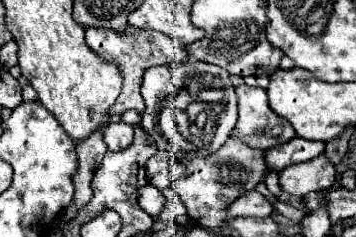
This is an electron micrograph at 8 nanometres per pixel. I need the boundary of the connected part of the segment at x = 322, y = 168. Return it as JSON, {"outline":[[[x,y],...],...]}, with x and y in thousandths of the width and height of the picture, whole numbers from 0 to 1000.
{"outline":[[[893,654],[860,688],[815,696],[781,738],[798,814],[854,831],[871,806],[904,806],[944,764],[944,713],[916,654]]]}

